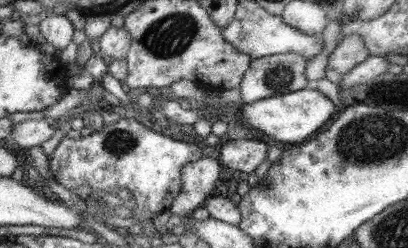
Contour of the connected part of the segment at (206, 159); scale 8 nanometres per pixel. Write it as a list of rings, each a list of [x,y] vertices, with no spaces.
[[[208,152],[196,162],[187,164],[181,171],[181,194],[173,200],[170,211],[172,215],[188,217],[192,212],[204,206],[206,198],[216,188],[222,166],[218,164],[216,155]]]

